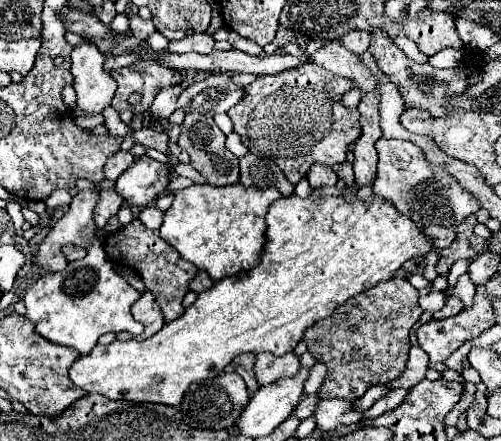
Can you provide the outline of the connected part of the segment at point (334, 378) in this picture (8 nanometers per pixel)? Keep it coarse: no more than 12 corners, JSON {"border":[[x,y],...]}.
{"border":[[393,277],[305,331],[321,399],[405,371],[419,293]]}

